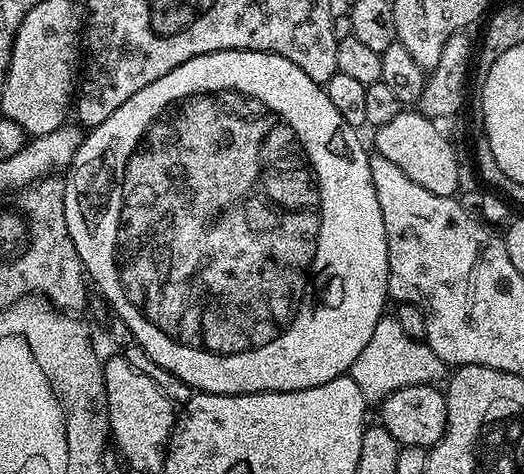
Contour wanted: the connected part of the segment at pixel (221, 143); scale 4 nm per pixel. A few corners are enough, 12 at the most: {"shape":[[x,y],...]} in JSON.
{"shape":[[183,61],[82,138],[67,233],[206,395],[352,372],[370,152],[299,65]]}

